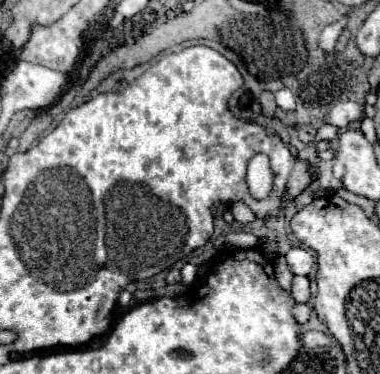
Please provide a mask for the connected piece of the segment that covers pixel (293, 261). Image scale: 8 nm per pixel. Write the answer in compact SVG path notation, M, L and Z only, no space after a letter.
M302 247L290 249L284 257L286 257L288 267L290 267L290 271L294 275L310 275L312 265L314 265L314 259L312 259L312 255L306 249L302 249Z

